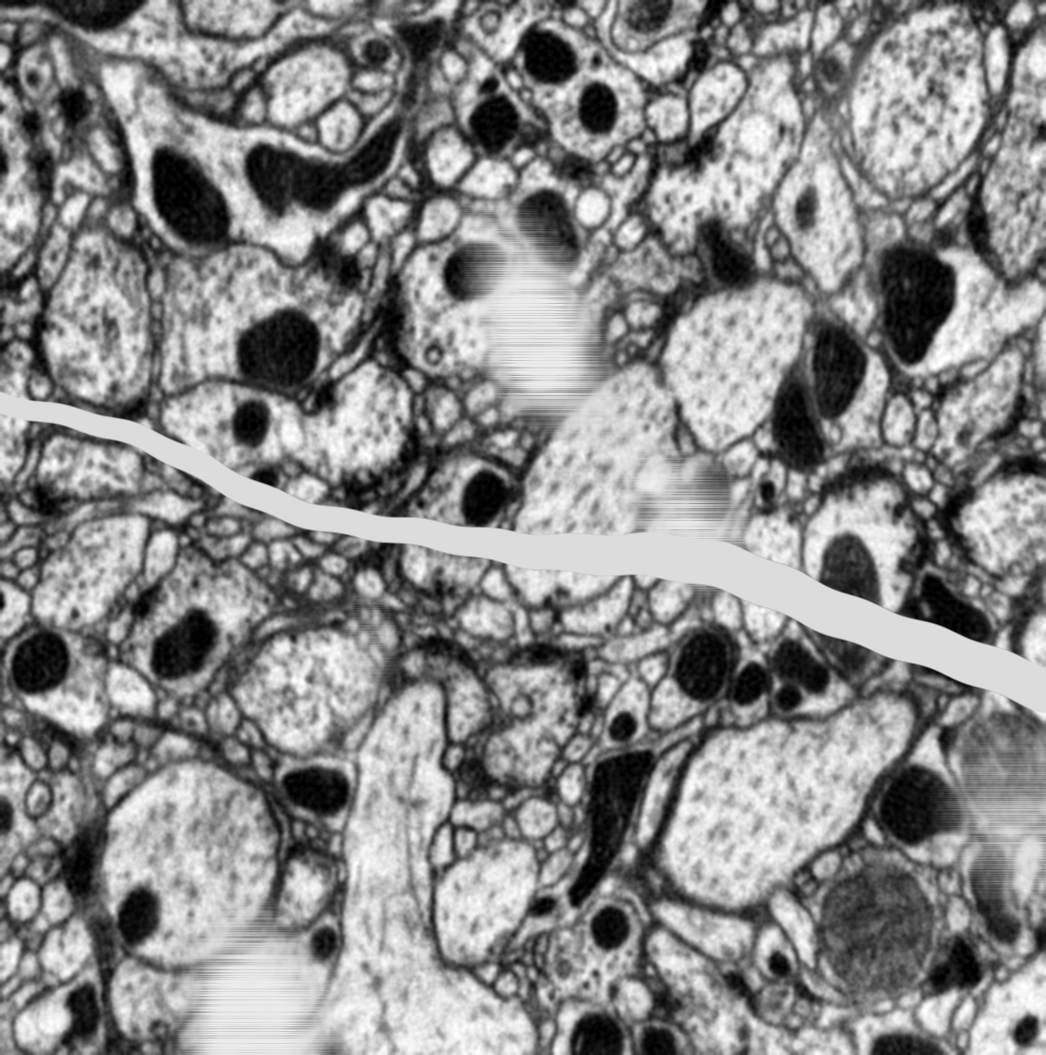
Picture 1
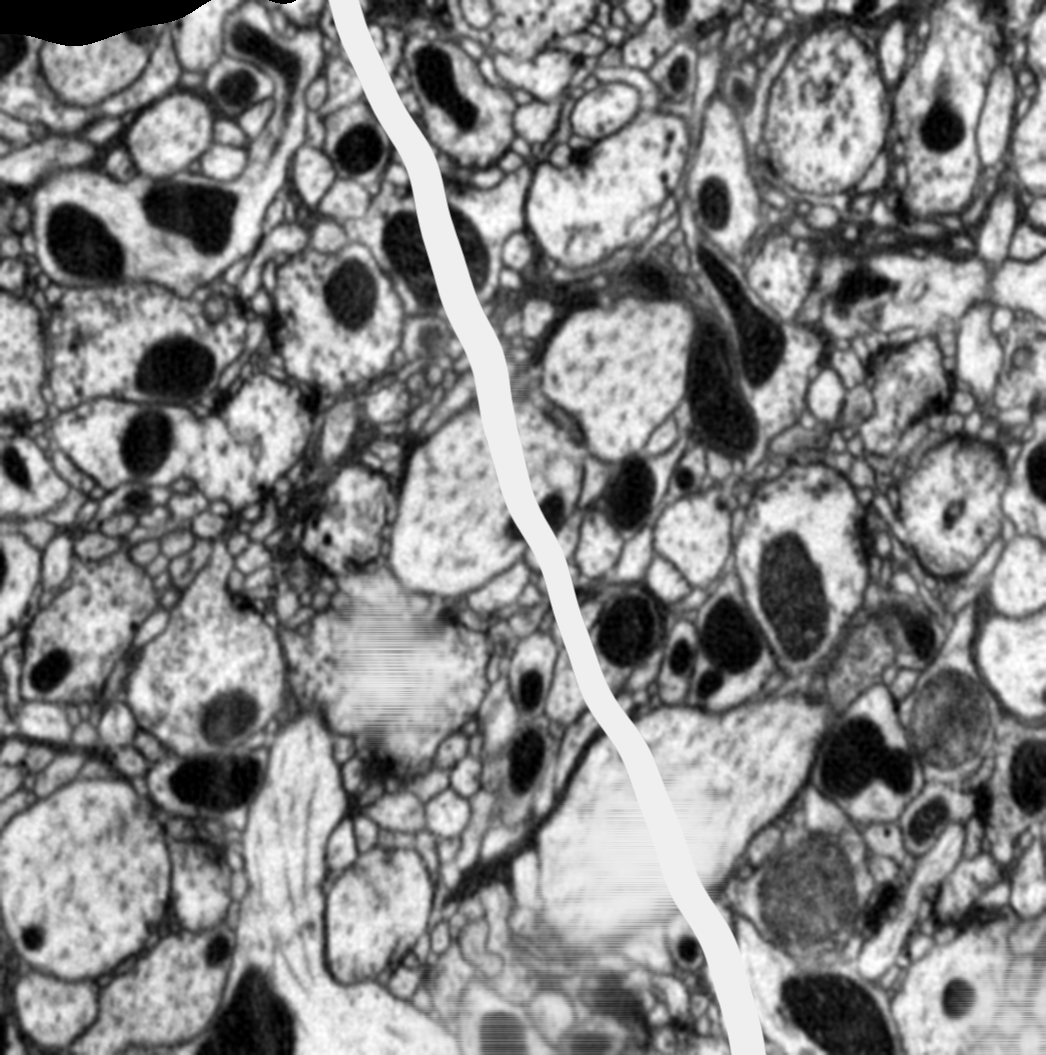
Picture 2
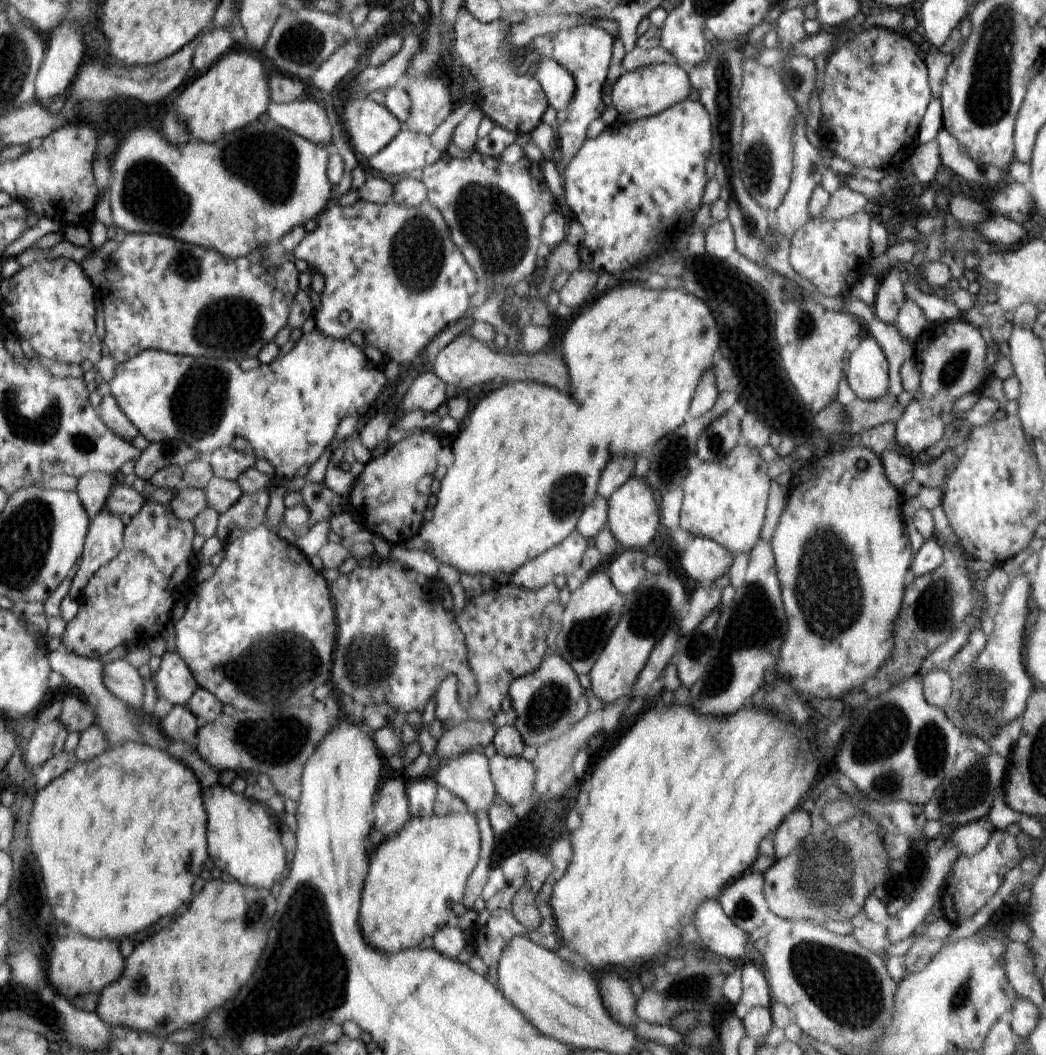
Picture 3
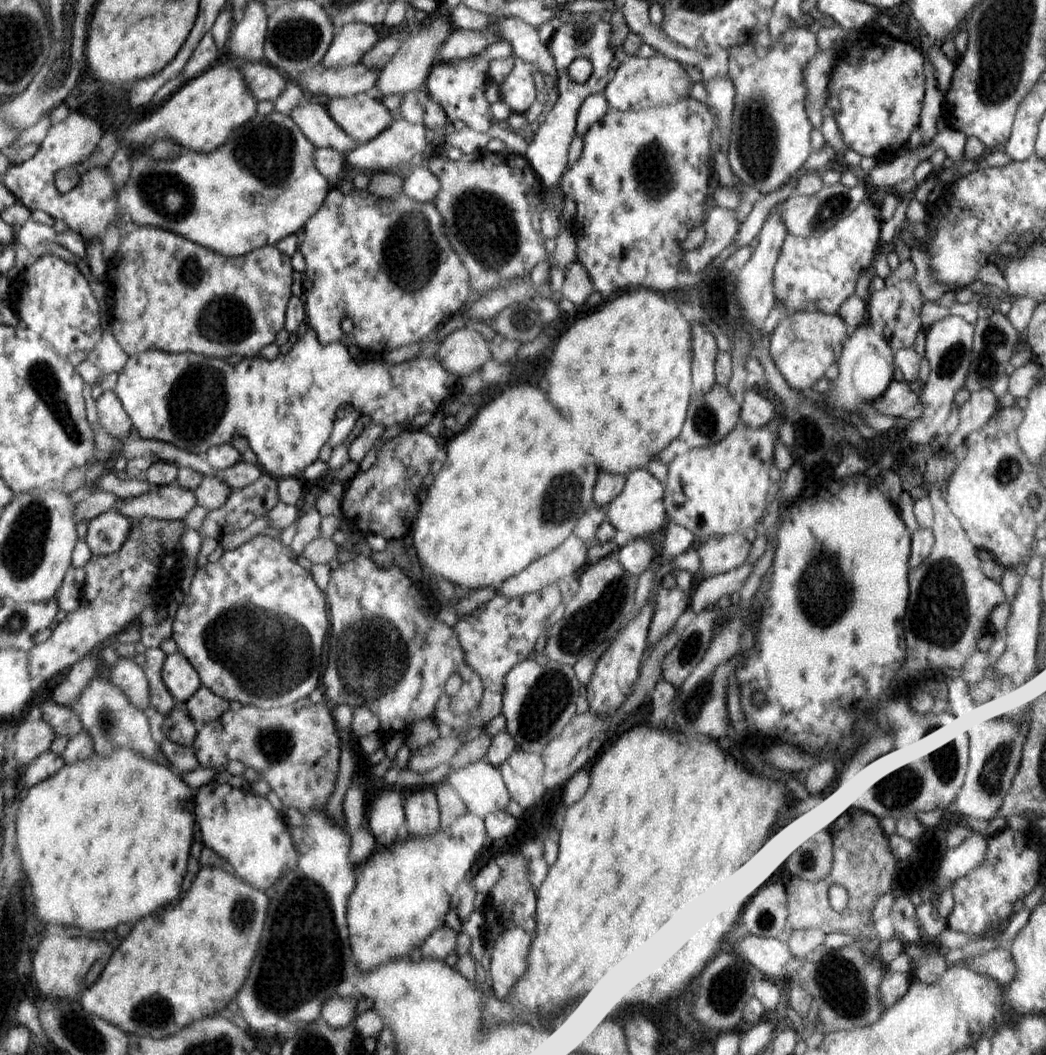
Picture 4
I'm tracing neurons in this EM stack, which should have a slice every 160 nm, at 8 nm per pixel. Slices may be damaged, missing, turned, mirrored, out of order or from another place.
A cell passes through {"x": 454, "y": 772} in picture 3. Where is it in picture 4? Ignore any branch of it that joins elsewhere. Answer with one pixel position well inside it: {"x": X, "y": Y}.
{"x": 485, "y": 792}

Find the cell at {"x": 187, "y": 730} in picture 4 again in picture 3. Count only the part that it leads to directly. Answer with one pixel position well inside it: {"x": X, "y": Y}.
{"x": 180, "y": 724}

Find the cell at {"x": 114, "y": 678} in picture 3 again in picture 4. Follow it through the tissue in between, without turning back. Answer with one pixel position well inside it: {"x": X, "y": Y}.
{"x": 128, "y": 677}

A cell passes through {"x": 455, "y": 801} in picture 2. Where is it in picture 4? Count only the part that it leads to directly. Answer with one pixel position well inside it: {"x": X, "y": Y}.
{"x": 524, "y": 772}

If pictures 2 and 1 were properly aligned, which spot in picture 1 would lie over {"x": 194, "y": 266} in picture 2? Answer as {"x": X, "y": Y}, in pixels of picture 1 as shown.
{"x": 309, "y": 242}

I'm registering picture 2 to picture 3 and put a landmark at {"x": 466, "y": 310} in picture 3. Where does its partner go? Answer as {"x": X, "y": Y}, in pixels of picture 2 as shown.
{"x": 405, "y": 356}

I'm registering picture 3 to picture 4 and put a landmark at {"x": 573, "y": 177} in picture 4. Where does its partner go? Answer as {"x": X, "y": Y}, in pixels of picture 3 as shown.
{"x": 580, "y": 186}

